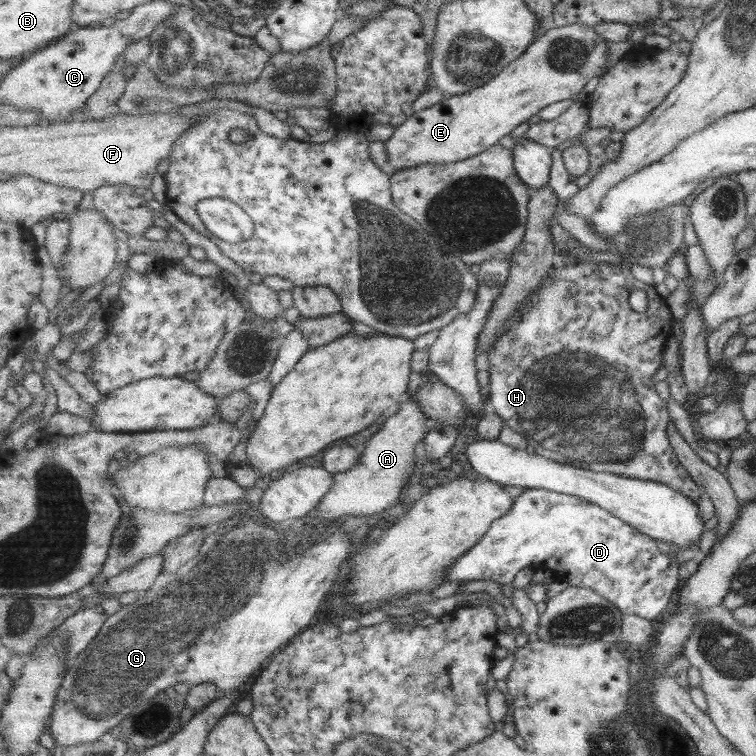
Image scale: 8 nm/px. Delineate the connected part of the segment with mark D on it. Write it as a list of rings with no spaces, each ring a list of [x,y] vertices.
[[[525,488],[523,493],[515,498],[511,512],[499,518],[483,541],[452,565],[445,583],[493,580],[502,585],[512,585],[518,572],[525,567],[531,567],[535,572],[552,571],[556,581],[595,590],[624,615],[636,615],[657,622],[662,610],[670,602],[670,596],[680,584],[679,566],[676,558],[670,558],[660,552],[653,538],[642,534],[602,507],[560,491]]]

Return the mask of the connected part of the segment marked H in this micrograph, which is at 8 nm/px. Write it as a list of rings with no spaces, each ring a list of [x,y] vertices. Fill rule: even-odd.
[[[582,261],[576,264],[568,264],[564,267],[554,268],[547,279],[540,285],[538,291],[534,292],[528,300],[526,308],[521,310],[522,318],[516,328],[505,334],[497,343],[497,348],[489,352],[491,362],[490,372],[490,407],[495,409],[500,416],[506,420],[506,425],[512,427],[520,434],[528,446],[532,446],[544,458],[552,459],[560,463],[568,463],[583,469],[594,471],[608,471],[612,474],[620,474],[628,477],[638,477],[640,480],[664,483],[674,490],[680,491],[685,497],[691,498],[696,504],[700,500],[700,489],[691,479],[688,471],[679,463],[670,445],[666,428],[672,422],[666,401],[657,395],[655,391],[654,374],[662,366],[662,350],[668,339],[674,335],[673,317],[668,309],[665,299],[659,296],[655,287],[638,281],[632,275],[630,268],[626,265],[613,265],[612,263],[597,263],[596,261]],[[634,290],[644,290],[648,295],[648,308],[645,312],[632,310],[629,304],[629,295]]]

